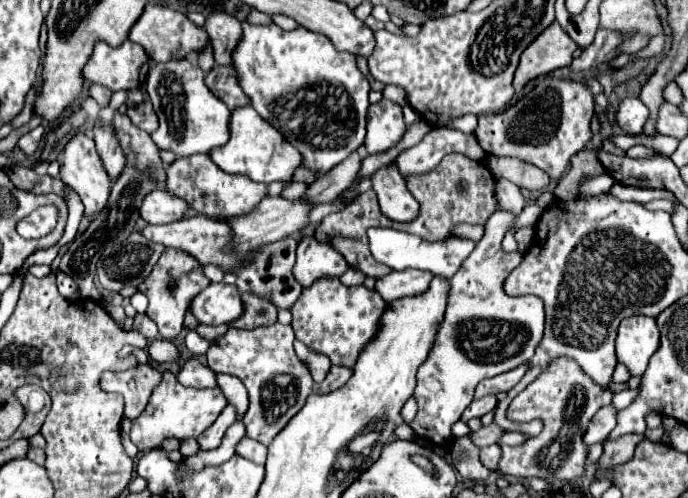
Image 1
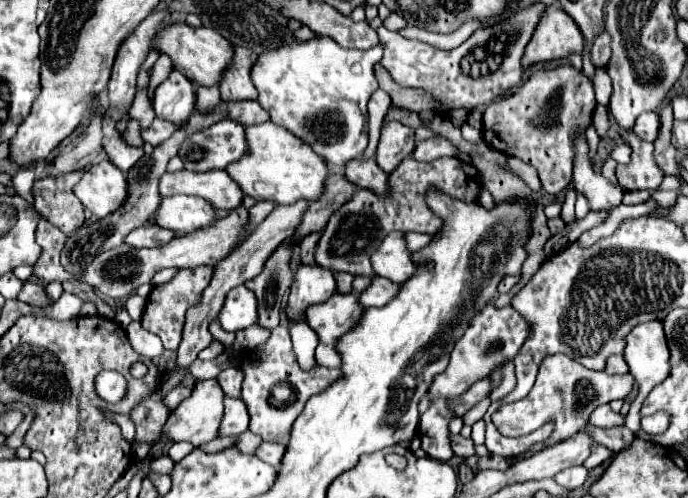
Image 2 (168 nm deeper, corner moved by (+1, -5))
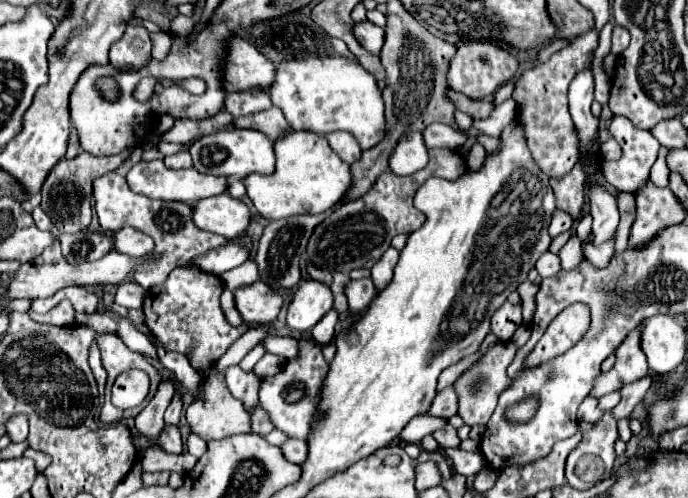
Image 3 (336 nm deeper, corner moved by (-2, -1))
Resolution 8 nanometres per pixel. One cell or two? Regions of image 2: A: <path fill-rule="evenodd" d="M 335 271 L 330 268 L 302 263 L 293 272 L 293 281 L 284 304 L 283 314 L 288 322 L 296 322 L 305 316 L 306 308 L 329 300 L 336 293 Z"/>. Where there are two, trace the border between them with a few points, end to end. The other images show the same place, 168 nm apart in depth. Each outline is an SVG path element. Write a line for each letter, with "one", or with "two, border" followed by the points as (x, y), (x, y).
A: one

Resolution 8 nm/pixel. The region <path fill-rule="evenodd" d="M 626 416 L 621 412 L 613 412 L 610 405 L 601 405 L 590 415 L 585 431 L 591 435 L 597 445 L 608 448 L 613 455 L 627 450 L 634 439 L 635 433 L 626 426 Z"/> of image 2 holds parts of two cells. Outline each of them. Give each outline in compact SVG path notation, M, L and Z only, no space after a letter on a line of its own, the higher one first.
M601 405L590 415L589 423L597 428L612 429L625 426L626 416L621 412L613 412L610 405Z
M587 423L584 430L591 435L593 441L597 441L597 445L608 448L613 455L627 450L632 445L632 442L634 442L634 439L636 439L635 433L630 431L626 426L604 429L594 427L592 424Z

